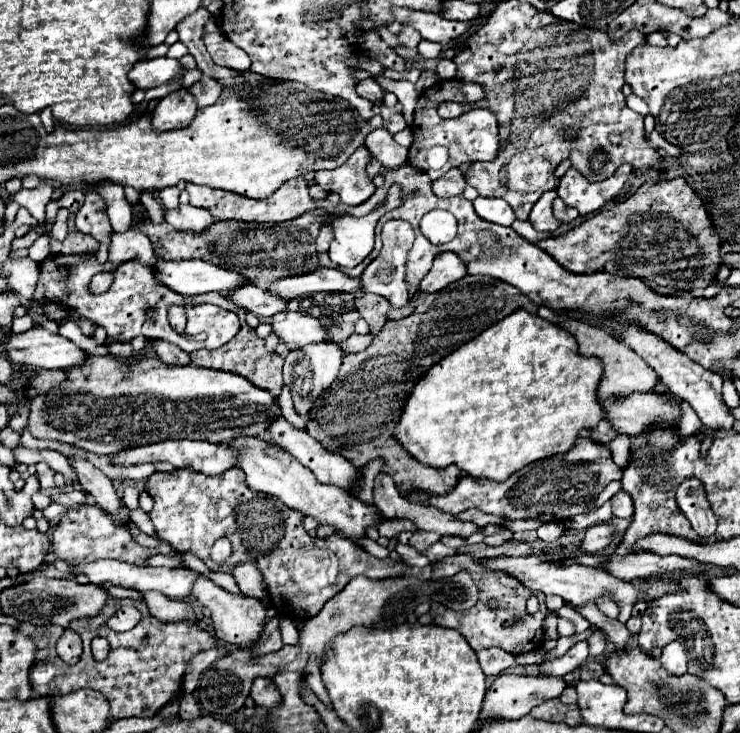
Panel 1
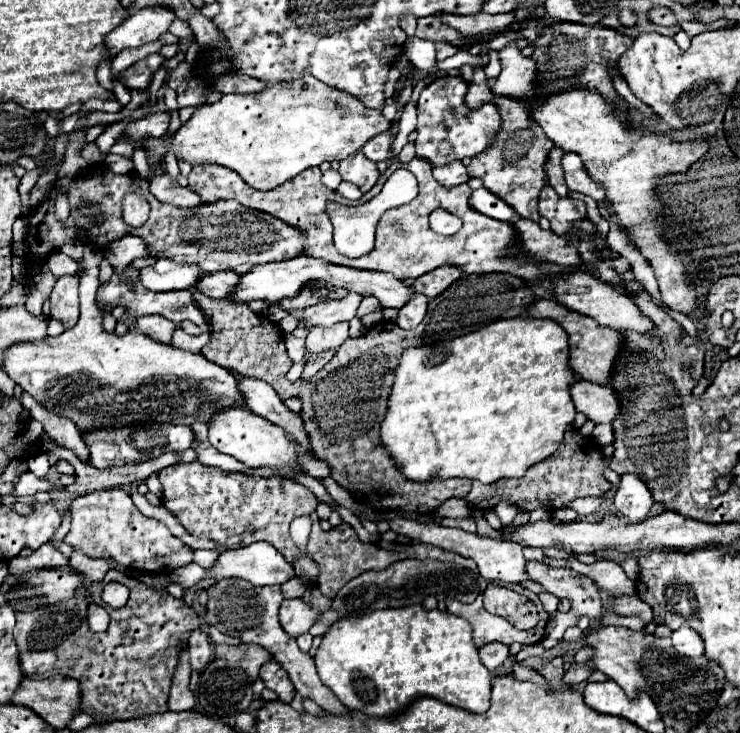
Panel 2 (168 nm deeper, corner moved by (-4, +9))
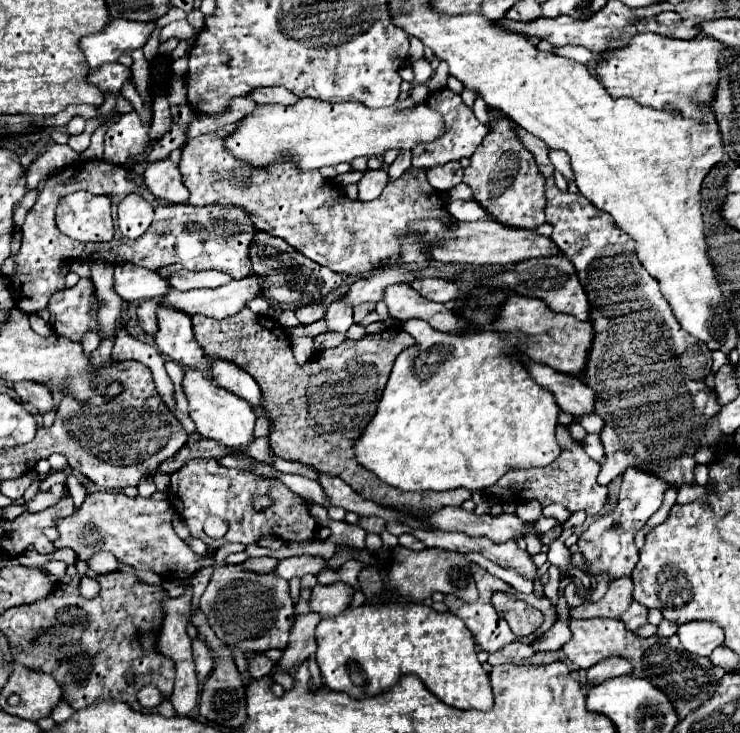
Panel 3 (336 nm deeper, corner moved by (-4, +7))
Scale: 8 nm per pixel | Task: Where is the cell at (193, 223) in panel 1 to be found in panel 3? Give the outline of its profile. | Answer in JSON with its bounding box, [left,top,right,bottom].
[143,160,189,204]

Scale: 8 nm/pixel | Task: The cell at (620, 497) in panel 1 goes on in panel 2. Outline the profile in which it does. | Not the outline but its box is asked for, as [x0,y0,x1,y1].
[615,474,655,522]

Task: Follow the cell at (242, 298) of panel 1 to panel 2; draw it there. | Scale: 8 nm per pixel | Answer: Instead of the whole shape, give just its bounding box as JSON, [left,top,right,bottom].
[193,270,241,298]

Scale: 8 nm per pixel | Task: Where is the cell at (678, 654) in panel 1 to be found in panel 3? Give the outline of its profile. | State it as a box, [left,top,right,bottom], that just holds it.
[677,622,723,656]

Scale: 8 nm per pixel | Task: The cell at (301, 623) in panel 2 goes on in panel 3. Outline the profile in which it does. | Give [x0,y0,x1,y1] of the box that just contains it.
[309,582,351,618]

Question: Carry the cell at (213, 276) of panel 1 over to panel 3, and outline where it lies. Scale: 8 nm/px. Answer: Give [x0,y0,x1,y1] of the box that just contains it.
[115,264,171,300]

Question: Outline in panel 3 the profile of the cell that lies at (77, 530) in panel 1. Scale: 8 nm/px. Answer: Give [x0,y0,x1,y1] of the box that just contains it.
[55,492,211,582]

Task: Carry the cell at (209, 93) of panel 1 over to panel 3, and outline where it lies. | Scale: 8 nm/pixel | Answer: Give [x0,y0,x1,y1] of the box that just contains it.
[247,88,297,106]

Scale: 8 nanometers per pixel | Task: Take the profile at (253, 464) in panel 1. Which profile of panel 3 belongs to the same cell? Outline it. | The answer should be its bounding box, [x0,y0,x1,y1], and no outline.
[183,370,257,450]

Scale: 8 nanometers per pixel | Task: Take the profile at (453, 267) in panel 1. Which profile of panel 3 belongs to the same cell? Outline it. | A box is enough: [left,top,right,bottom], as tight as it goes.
[411,278,459,302]

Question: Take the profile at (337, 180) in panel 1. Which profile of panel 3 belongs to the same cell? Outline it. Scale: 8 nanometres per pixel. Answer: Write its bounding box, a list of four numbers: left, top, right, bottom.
[357,170,389,200]

